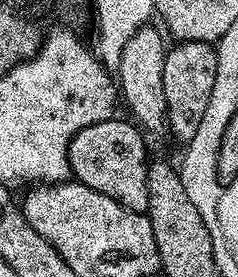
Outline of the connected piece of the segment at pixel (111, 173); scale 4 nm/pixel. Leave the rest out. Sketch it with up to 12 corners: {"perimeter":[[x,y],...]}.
{"perimeter":[[92,123],[72,138],[70,172],[137,213],[148,210],[143,130]]}

